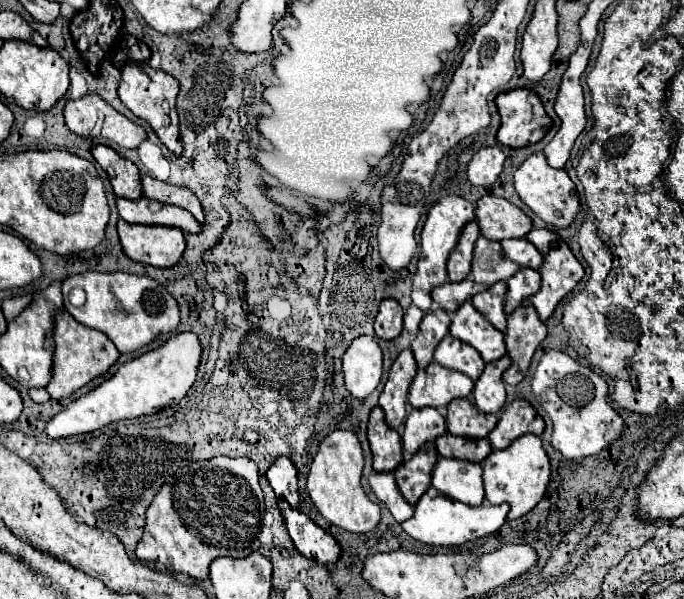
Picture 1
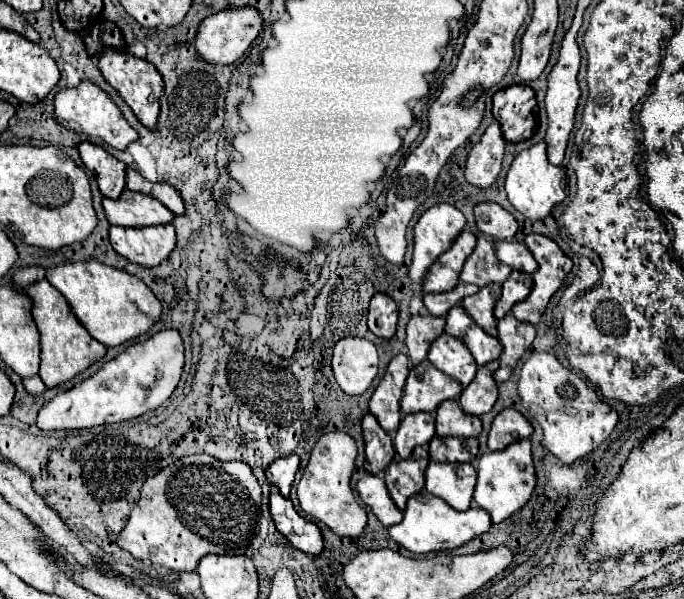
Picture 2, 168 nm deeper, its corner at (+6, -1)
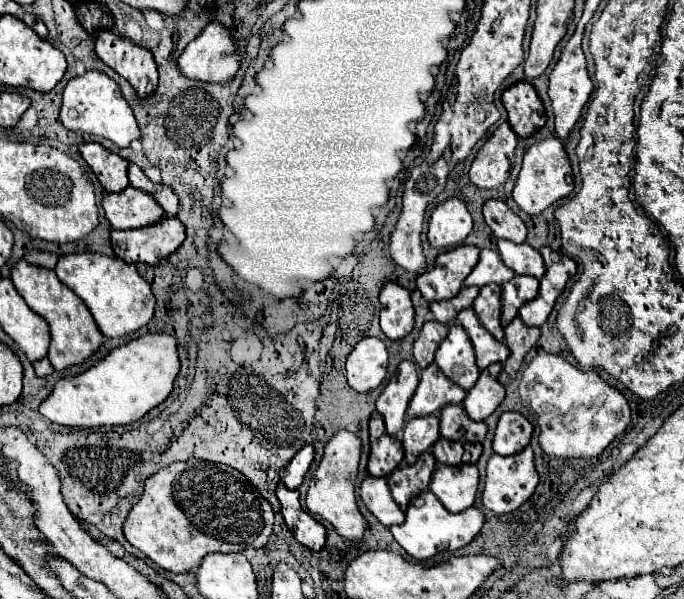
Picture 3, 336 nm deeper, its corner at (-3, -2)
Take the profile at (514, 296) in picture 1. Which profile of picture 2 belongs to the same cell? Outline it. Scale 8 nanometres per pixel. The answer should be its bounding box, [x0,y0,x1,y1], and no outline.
[494,270,532,318]

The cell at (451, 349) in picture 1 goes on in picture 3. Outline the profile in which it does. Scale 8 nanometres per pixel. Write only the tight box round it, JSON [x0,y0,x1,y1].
[435,325,479,391]

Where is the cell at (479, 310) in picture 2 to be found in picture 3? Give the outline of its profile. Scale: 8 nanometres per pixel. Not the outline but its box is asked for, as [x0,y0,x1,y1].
[473,283,503,341]

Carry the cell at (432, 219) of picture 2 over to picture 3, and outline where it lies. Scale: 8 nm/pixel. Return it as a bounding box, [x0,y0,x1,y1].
[427,197,473,249]

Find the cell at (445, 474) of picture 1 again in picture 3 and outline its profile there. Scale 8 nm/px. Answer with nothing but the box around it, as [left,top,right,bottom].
[429,465,479,513]

